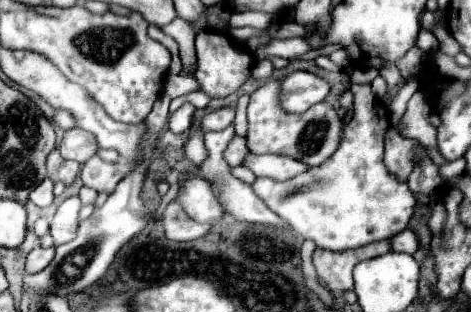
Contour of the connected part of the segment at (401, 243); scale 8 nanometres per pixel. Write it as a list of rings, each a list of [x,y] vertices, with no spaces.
[[[404,229],[402,233],[394,235],[394,239],[390,239],[390,243],[392,243],[394,251],[402,251],[408,255],[414,255],[414,251],[418,249],[418,239],[410,229]]]

